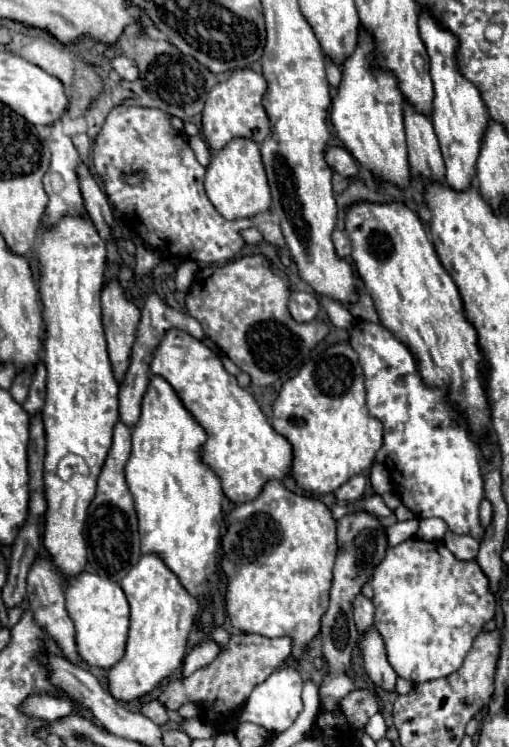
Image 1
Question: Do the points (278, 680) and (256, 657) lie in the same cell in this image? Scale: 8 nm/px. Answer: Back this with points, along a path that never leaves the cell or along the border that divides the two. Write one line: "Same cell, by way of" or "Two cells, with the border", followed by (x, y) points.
Two cells, with the border (237, 716), (245, 707), (251, 691), (259, 683), (263, 683), (273, 671), (286, 665)

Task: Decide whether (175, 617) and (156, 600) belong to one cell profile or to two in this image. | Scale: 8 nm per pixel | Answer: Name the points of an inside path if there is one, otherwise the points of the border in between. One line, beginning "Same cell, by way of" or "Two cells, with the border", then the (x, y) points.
Same cell, by way of (166, 606)

